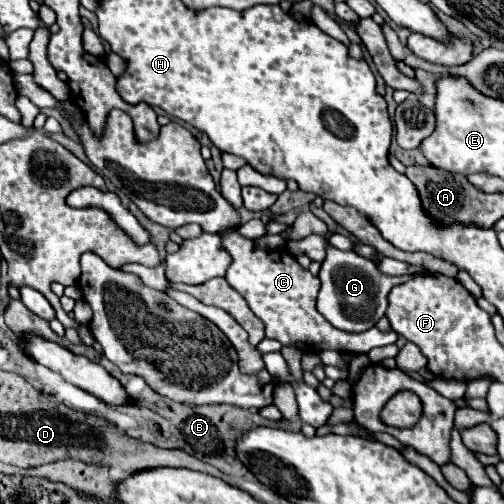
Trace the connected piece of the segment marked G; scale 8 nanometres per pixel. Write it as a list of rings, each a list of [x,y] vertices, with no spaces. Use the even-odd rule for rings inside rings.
[[[326,241],[326,259],[320,269],[320,293],[318,293],[318,311],[336,327],[348,333],[362,333],[372,329],[378,319],[386,315],[388,293],[394,285],[406,281],[406,277],[388,277],[380,273],[374,261],[360,257],[354,251],[338,251]]]

